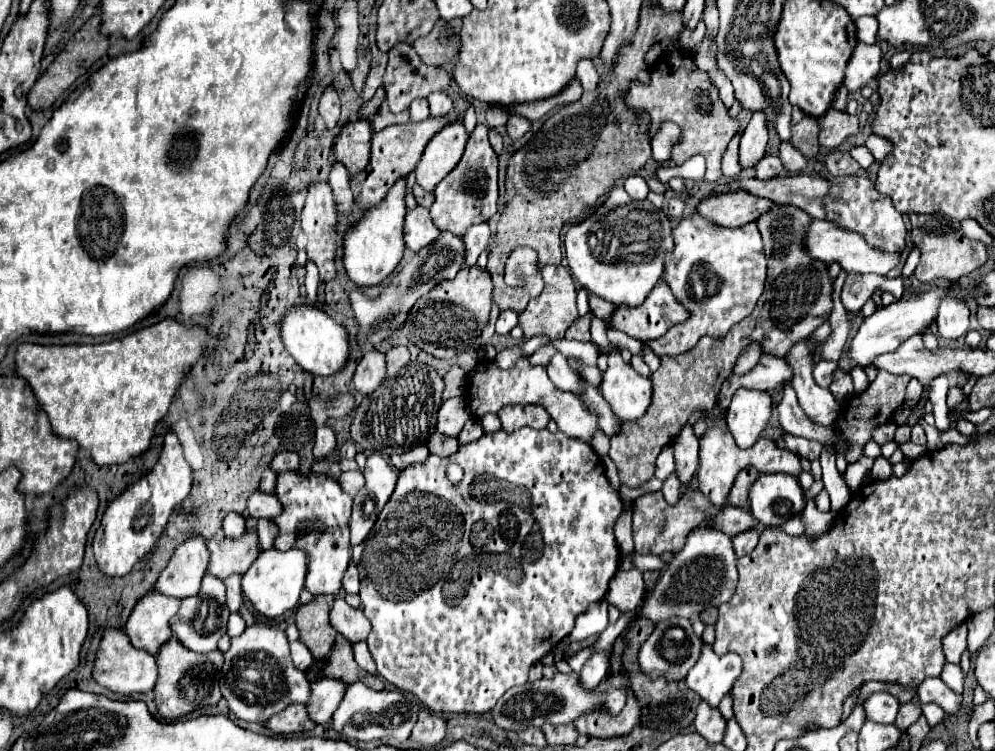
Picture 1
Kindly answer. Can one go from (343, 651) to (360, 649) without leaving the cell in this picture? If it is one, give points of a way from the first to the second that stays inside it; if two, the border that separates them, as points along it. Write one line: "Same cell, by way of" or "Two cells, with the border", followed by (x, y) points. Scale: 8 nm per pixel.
Two cells, with the border (353, 644), (354, 658), (357, 662), (357, 665), (361, 669), (367, 671), (367, 673), (370, 673), (371, 675), (377, 674)

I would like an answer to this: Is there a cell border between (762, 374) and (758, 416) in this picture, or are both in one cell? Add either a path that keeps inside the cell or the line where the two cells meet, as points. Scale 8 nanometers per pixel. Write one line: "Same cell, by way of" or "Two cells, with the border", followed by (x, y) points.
Two cells, with the border (726, 411), (728, 409), (728, 406), (730, 405), (733, 395), (735, 394), (735, 391), (739, 389), (739, 387), (746, 387), (747, 389), (769, 392)

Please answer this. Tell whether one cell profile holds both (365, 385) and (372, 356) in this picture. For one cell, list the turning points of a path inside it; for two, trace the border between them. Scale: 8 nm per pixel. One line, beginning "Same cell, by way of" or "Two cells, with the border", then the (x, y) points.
Same cell, by way of (368, 383)

